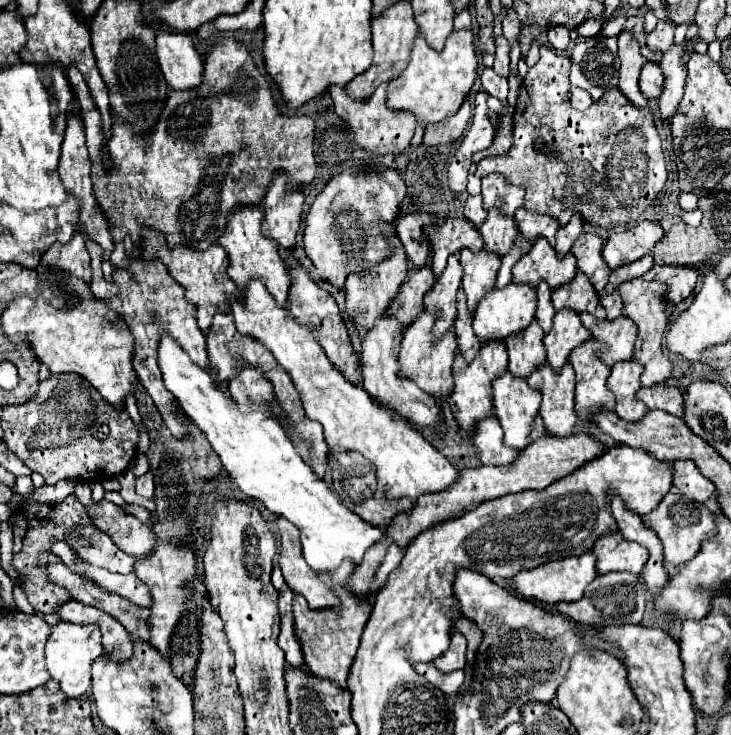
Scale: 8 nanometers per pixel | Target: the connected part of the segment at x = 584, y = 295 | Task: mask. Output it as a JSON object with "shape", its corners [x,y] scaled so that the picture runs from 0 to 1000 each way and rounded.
{"shape":[[[788,373],[785,384],[780,389],[769,389],[755,397],[755,416],[761,422],[785,422],[788,427],[807,424],[807,414],[821,411],[815,403],[813,389],[807,389],[807,381],[799,373]]]}

